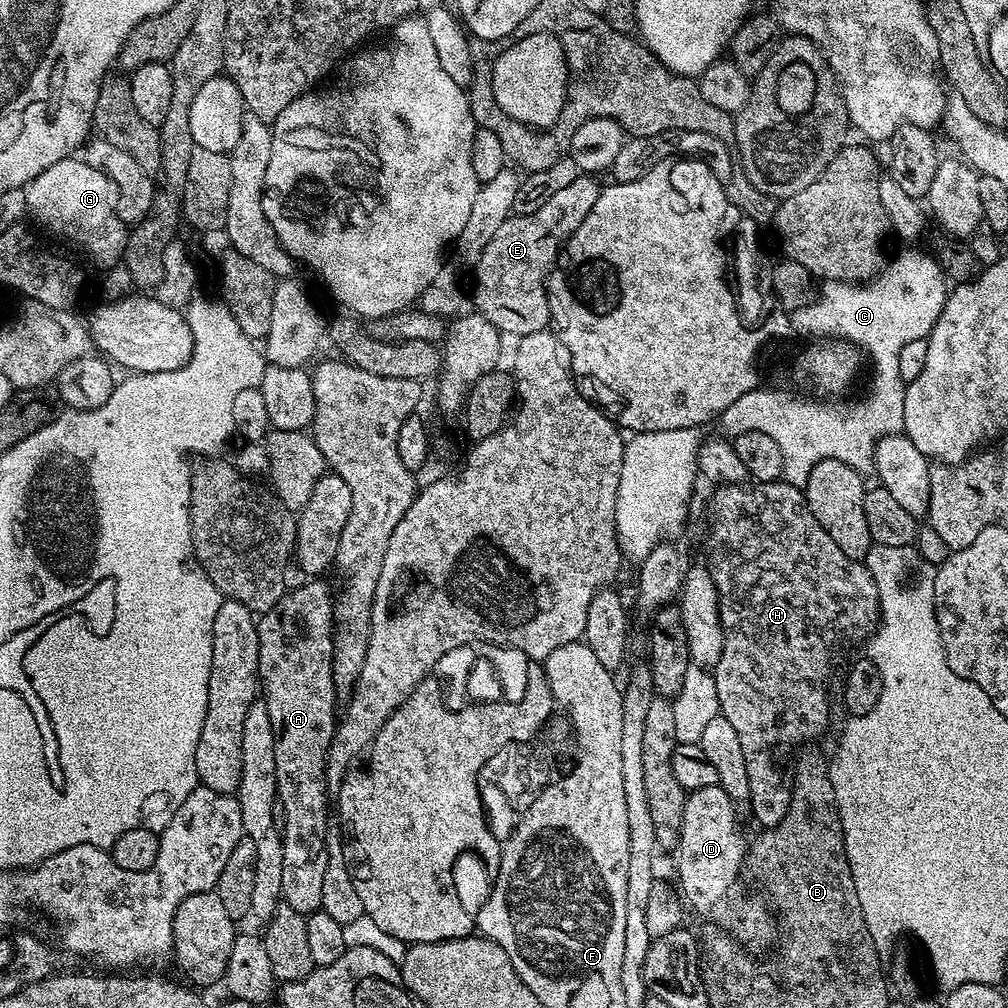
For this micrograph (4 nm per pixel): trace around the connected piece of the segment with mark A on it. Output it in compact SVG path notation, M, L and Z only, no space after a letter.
M308 578L296 589L285 591L284 597L269 612L259 617L258 666L262 701L276 723L274 755L277 767L277 797L279 807L284 807L282 818L282 900L294 910L311 914L320 911L322 878L326 874L326 830L328 817L328 751L336 732L336 687L332 677L332 598L333 593L320 578Z

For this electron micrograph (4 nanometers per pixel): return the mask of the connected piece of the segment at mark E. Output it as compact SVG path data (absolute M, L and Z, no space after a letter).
M581 174L566 186L566 190L558 190L554 198L550 198L534 214L518 216L512 214L508 220L502 222L494 233L494 238L482 250L480 260L474 265L476 272L476 308L479 315L485 316L501 334L519 338L526 334L543 332L549 327L548 319L548 274L557 263L562 249L567 245L569 238L578 230L578 226L594 210L594 202L598 202L601 185L595 184L593 177Z

